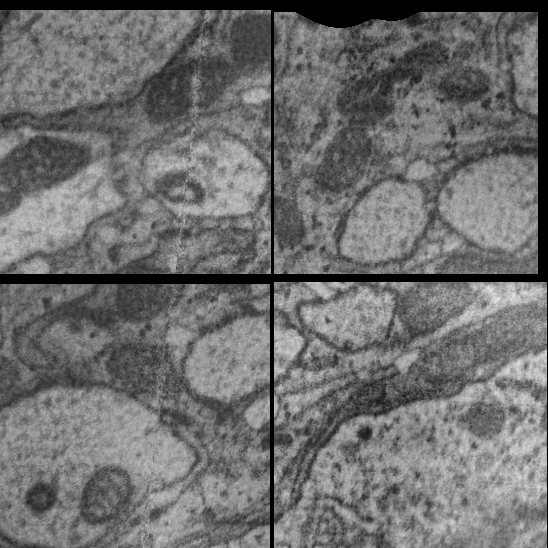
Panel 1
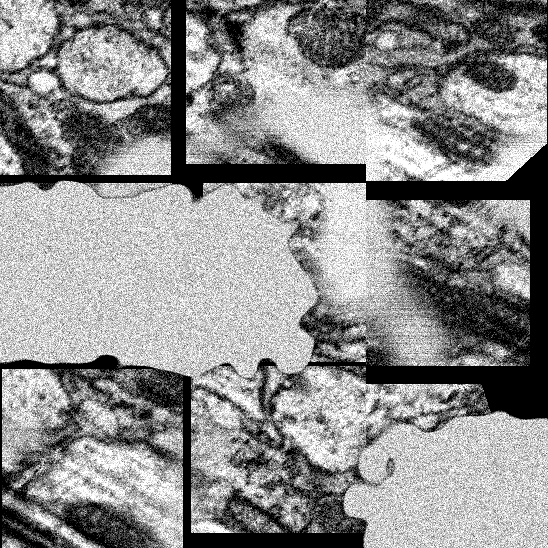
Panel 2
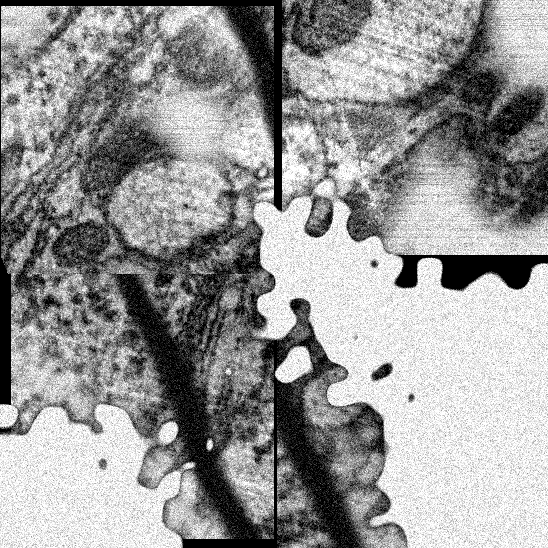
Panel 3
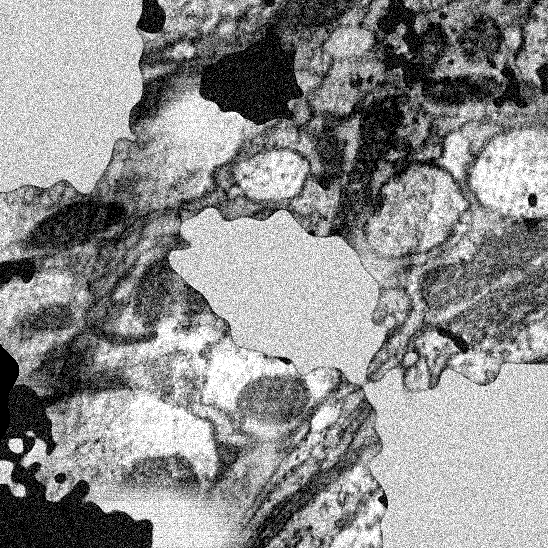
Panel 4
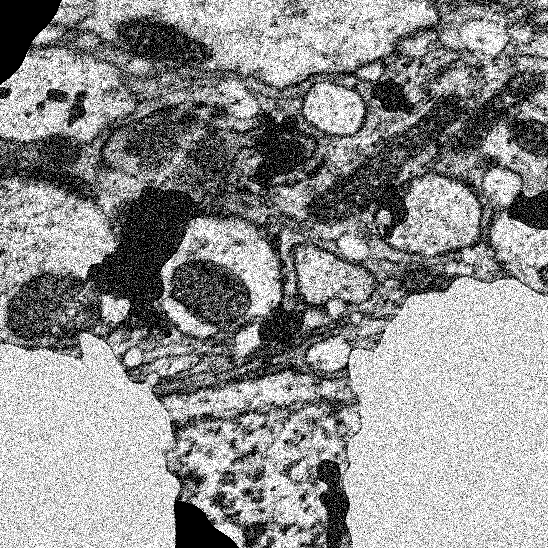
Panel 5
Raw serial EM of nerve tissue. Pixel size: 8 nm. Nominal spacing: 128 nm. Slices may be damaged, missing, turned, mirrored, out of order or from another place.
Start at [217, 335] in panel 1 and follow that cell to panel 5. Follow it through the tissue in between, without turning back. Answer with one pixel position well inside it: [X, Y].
[214, 273]

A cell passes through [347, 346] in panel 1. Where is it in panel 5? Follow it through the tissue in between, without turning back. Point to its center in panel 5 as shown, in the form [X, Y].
[322, 276]

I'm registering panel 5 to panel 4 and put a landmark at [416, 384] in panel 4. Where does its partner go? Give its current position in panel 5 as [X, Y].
[336, 351]

